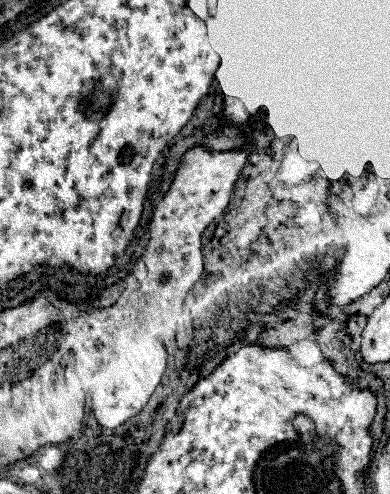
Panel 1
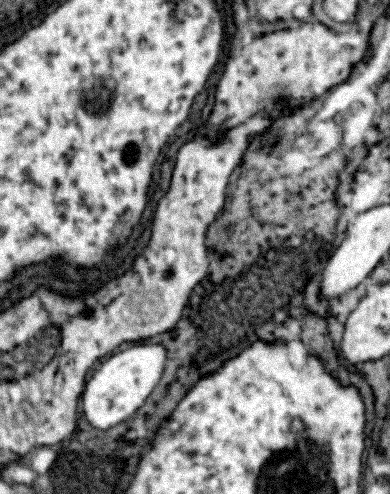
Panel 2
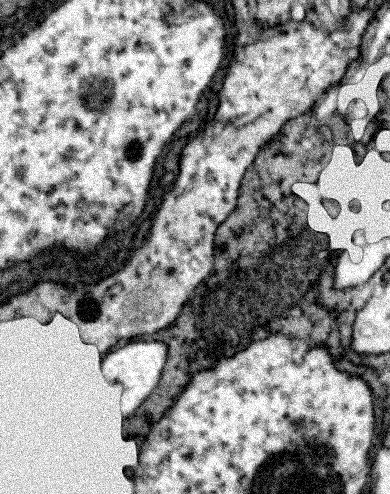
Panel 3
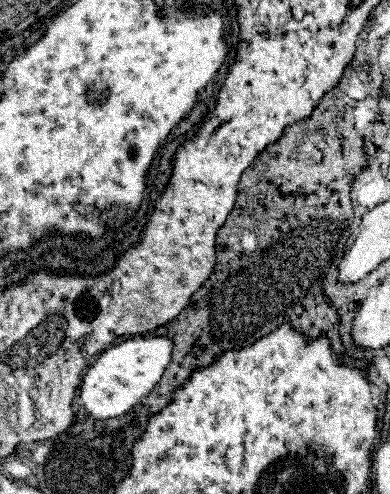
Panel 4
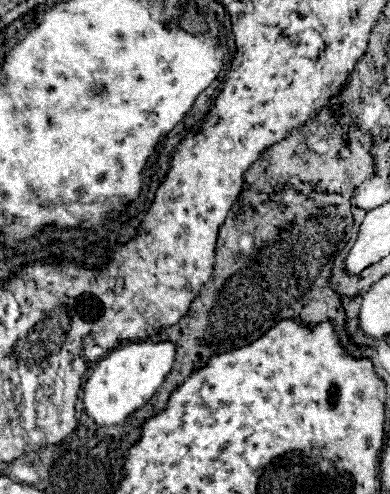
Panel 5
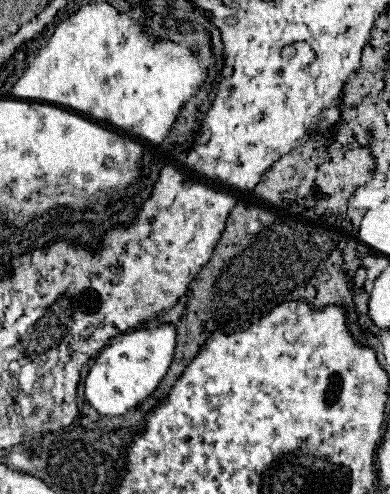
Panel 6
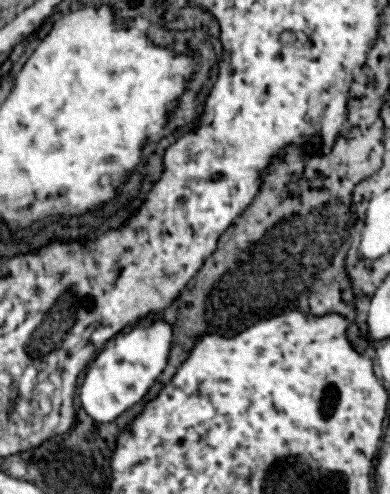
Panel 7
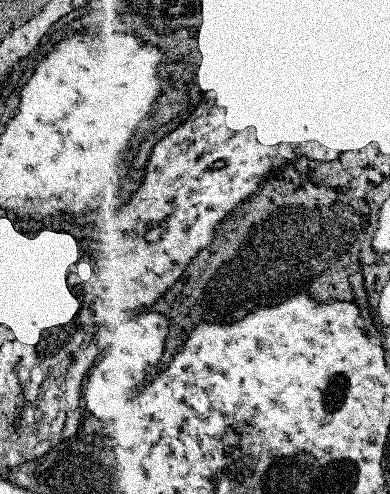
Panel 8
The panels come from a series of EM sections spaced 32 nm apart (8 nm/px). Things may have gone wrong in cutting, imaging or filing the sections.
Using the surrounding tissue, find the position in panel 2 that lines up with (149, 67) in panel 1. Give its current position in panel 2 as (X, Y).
(148, 68)

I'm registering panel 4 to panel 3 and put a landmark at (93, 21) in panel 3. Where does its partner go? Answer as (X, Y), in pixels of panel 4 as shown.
(94, 23)

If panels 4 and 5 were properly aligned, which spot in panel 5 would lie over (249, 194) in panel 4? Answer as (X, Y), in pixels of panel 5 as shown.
(250, 189)

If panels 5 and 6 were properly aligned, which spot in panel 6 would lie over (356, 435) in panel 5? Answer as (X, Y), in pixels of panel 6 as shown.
(353, 429)

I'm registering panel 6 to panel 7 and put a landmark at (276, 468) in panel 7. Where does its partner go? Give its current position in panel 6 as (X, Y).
(276, 471)

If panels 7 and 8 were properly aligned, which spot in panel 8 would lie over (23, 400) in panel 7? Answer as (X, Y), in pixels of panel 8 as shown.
(30, 408)

